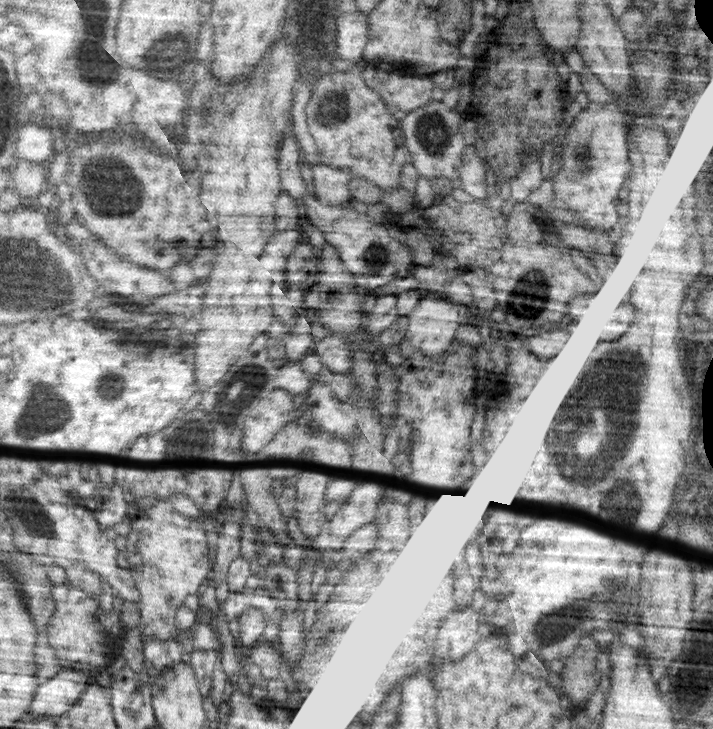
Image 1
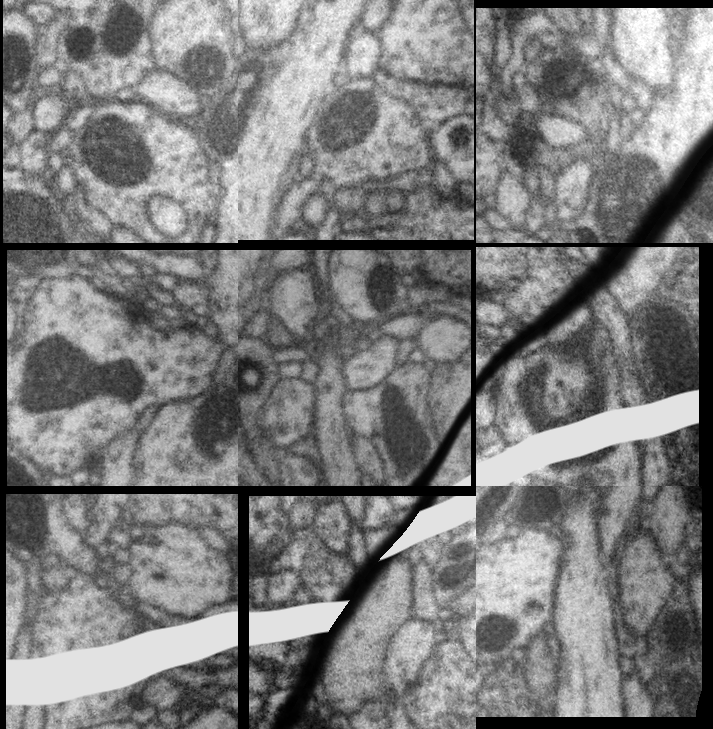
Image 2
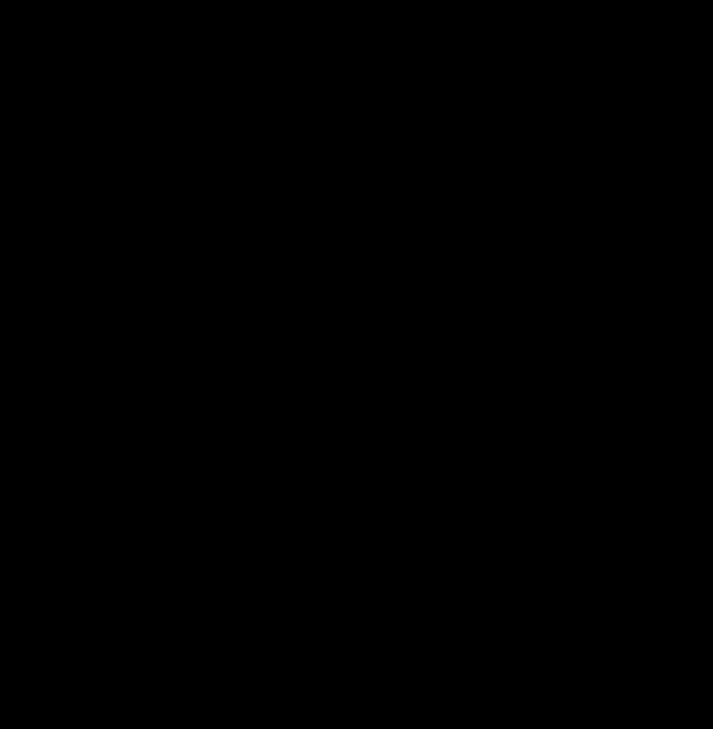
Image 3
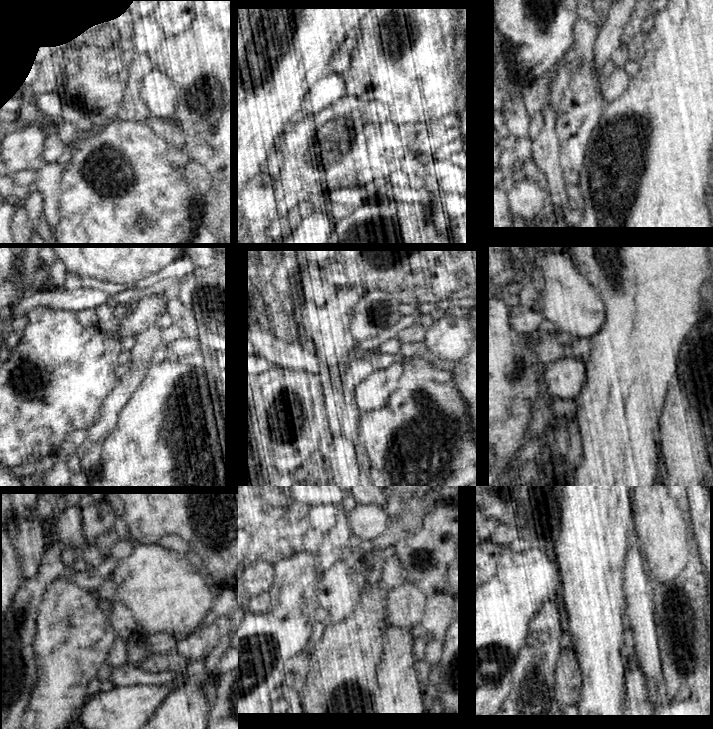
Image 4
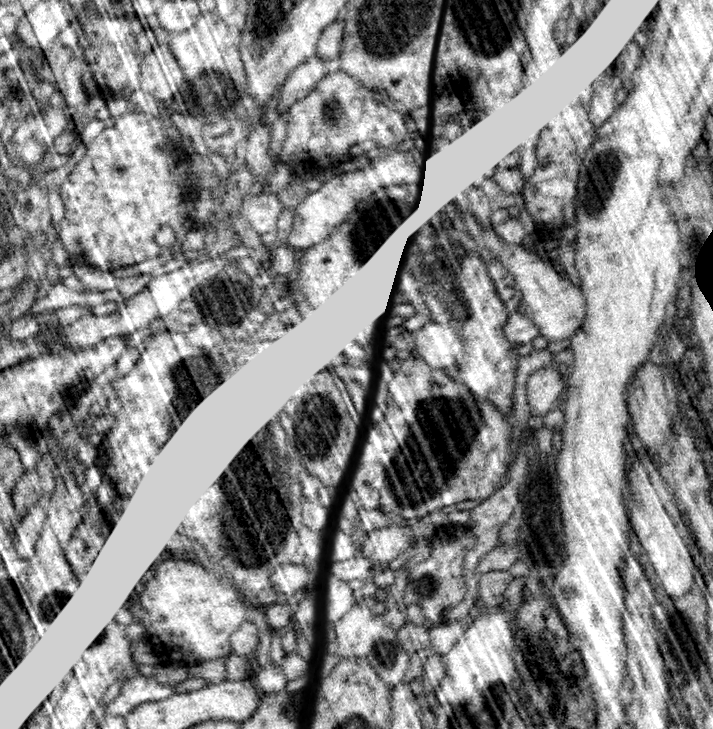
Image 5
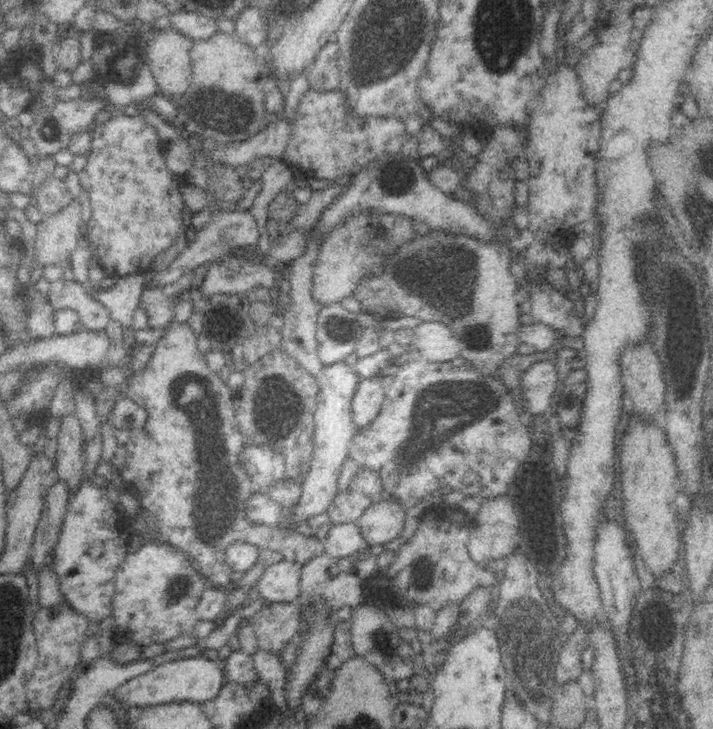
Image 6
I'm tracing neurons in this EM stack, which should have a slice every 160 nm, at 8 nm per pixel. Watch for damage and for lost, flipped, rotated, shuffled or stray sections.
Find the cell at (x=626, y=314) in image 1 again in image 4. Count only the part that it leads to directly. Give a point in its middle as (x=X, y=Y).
(x=571, y=302)

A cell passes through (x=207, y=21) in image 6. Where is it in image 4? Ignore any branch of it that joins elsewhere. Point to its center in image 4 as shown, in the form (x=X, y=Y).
(x=177, y=10)

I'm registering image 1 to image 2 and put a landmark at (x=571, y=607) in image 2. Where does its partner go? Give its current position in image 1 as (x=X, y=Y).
(x=606, y=604)

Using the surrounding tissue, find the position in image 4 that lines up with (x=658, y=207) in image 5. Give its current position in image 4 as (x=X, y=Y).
(x=676, y=185)

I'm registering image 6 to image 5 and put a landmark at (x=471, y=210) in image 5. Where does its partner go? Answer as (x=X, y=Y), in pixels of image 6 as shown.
(x=471, y=210)

